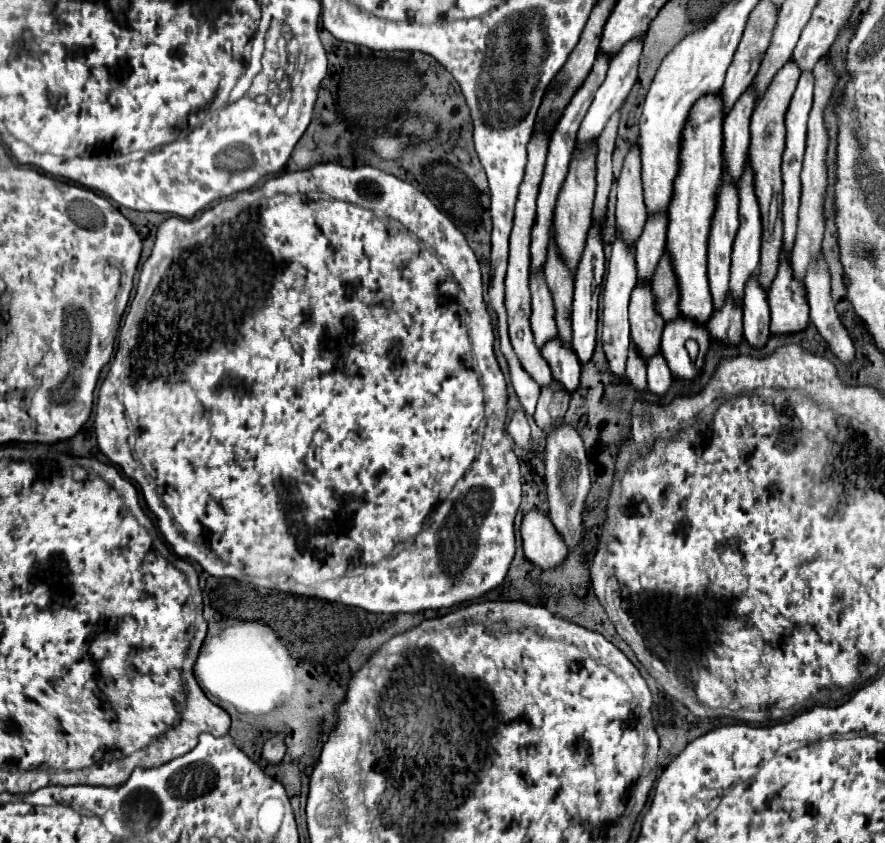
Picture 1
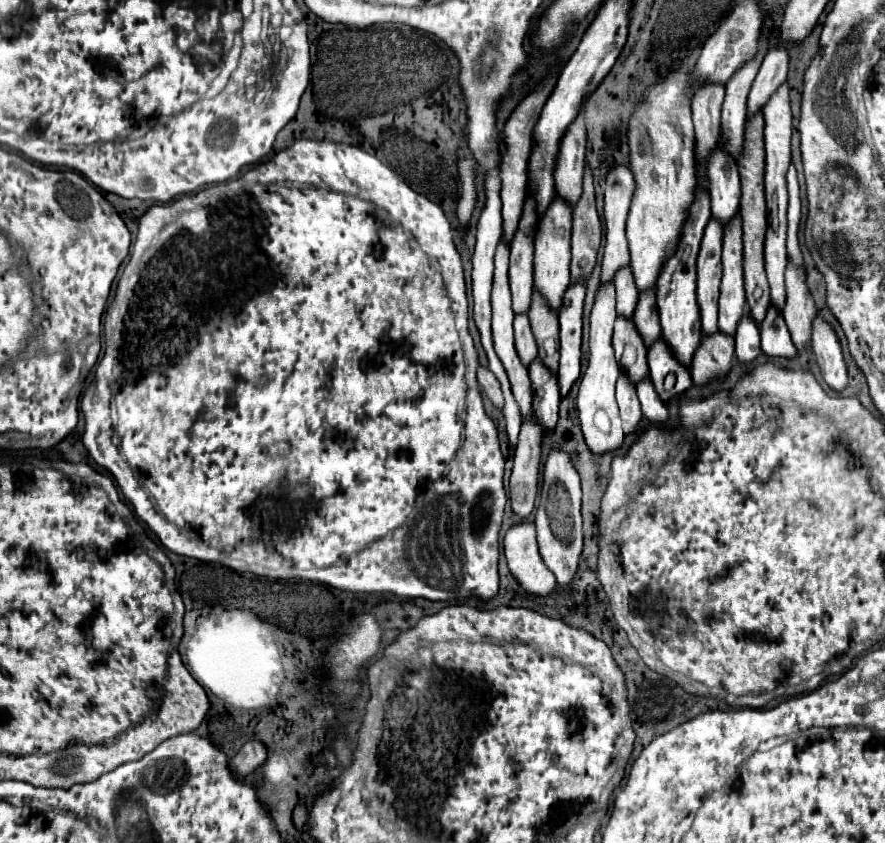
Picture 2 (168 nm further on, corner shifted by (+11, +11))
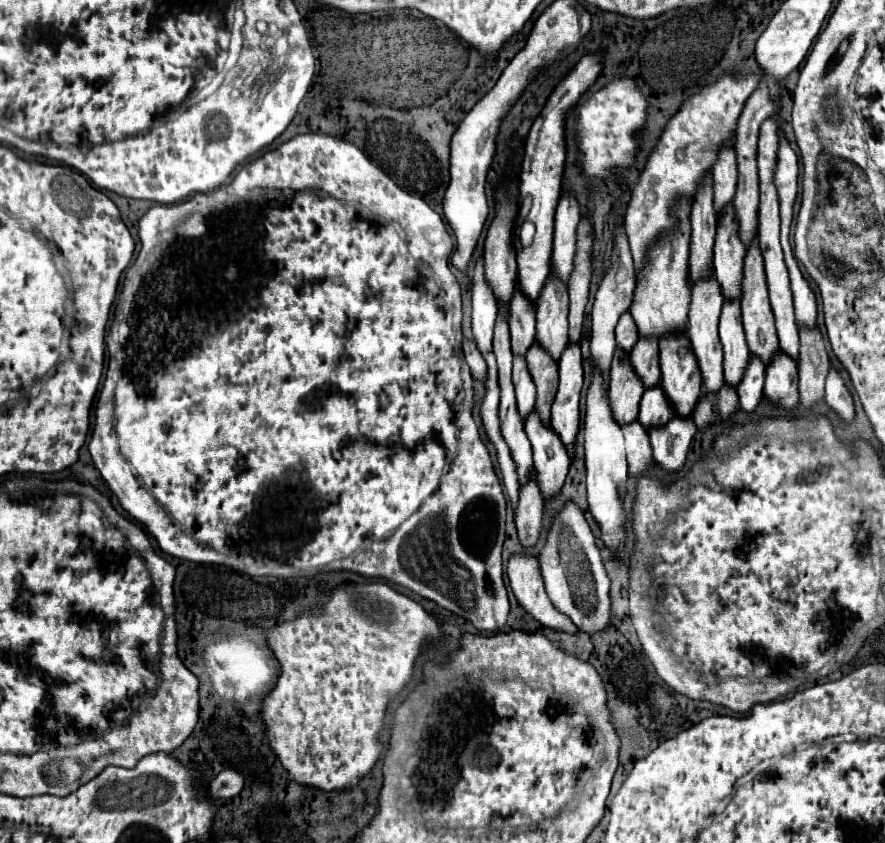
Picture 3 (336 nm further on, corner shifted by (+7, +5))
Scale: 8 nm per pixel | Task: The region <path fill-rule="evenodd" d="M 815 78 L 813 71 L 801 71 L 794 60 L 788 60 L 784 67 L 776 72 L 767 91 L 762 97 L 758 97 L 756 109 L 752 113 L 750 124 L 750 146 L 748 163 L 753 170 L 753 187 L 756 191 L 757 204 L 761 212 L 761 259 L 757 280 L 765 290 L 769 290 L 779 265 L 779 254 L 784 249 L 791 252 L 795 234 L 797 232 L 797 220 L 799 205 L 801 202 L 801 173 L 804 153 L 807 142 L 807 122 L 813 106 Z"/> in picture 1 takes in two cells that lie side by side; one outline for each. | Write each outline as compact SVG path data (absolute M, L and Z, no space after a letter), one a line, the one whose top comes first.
M788 60L784 67L776 72L767 91L758 97L756 109L752 113L750 124L750 146L748 163L753 170L753 187L756 191L757 204L761 212L761 259L757 280L765 290L769 290L779 265L779 254L783 250L783 178L781 174L782 156L786 145L785 116L792 95L796 91L797 81L801 76L801 68L794 60Z
M801 71L799 81L797 81L796 91L792 95L788 111L786 111L786 145L782 156L781 174L783 178L783 205L781 213L783 215L783 249L791 252L795 234L797 232L797 220L799 205L801 202L801 173L803 167L804 153L807 142L807 122L809 113L813 106L813 95L815 88L815 78L813 71Z

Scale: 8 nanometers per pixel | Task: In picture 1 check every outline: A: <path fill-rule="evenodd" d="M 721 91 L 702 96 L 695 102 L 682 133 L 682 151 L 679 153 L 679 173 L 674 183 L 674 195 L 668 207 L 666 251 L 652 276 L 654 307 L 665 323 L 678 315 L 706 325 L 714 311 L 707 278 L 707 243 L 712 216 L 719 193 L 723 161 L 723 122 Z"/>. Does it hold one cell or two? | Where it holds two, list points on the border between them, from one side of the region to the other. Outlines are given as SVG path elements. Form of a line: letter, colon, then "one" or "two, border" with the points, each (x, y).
A: two, border (666, 249), (672, 271), (676, 276), (676, 285), (679, 289), (678, 309), (681, 314)

